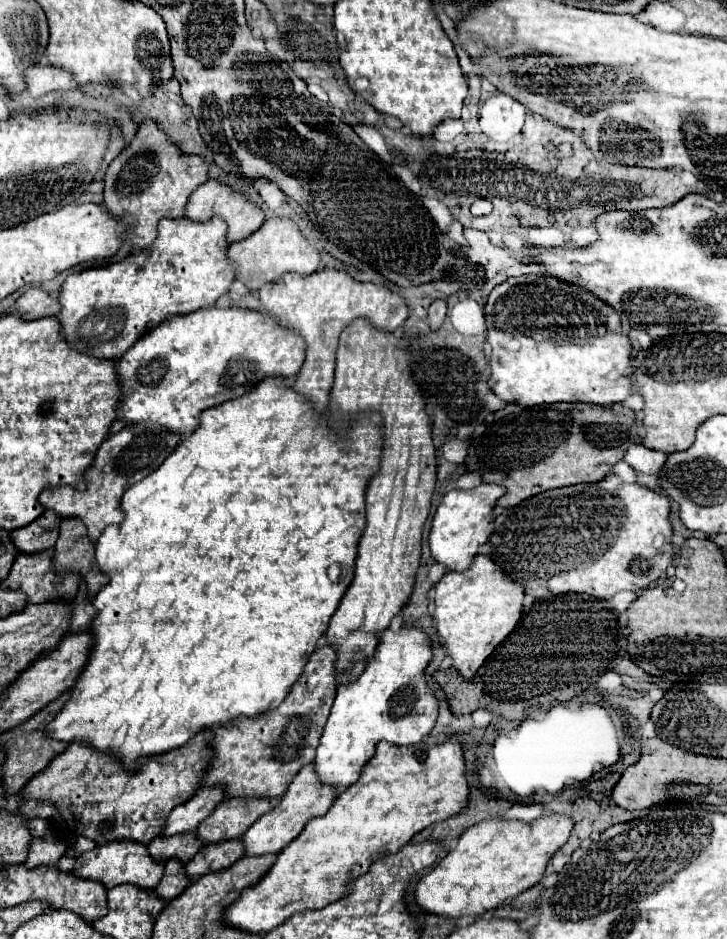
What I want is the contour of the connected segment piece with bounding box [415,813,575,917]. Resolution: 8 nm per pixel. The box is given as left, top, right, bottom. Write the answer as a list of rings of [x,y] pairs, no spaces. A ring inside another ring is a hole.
[[[561,813],[543,815],[533,821],[485,819],[469,827],[459,837],[457,847],[419,881],[415,891],[417,903],[425,911],[443,917],[479,917],[499,907],[505,899],[513,899],[535,887],[541,881],[551,855],[567,843],[573,827],[575,819]]]

